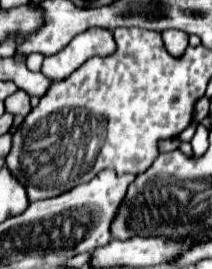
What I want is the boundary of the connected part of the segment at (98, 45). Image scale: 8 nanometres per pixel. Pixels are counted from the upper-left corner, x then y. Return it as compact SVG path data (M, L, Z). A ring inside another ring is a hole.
M91 28L79 36L75 36L67 48L57 52L55 56L45 56L41 72L51 82L67 78L71 72L75 72L87 58L91 56L111 56L115 52L115 38L111 30L103 28Z

